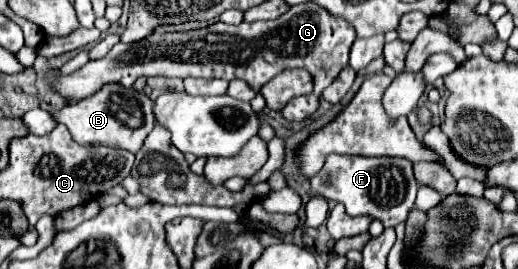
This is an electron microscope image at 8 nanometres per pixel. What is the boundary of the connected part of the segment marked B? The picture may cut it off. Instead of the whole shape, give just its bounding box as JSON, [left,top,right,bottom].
[53,84,153,154]

